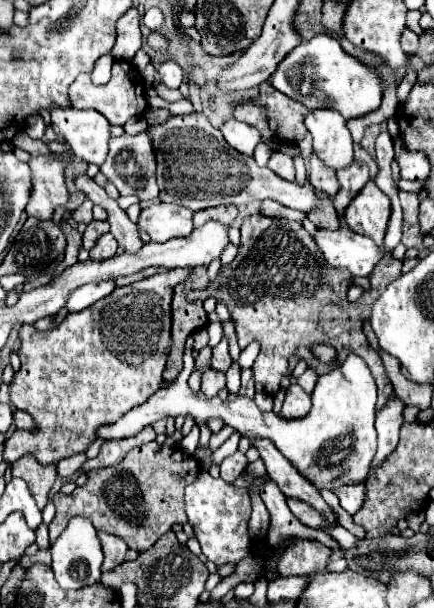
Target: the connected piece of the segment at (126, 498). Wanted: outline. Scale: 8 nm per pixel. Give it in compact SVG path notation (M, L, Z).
M155 441L131 449L131 453L113 467L103 467L89 471L89 481L77 487L71 495L55 493L55 519L49 525L51 545L67 527L71 517L87 517L97 531L105 531L121 537L129 549L147 551L155 541L165 535L175 523L187 523L183 507L183 489L187 483L195 481L201 467L199 461L179 447L161 447Z

